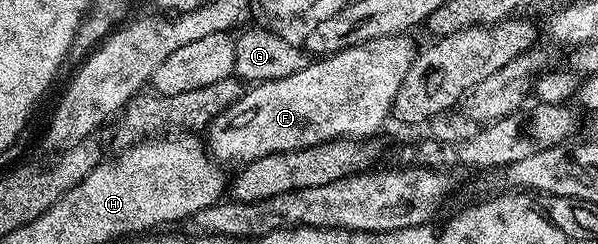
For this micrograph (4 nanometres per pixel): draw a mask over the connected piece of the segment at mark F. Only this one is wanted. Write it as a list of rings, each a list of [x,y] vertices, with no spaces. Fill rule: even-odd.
[[[410,33],[377,36],[377,40],[365,40],[336,54],[316,57],[308,61],[301,72],[293,72],[293,76],[252,85],[207,127],[205,145],[211,157],[220,164],[242,164],[273,152],[293,152],[338,138],[372,139],[387,118],[392,117],[395,97],[405,81],[405,72],[409,72],[415,59],[417,45],[411,37]]]

